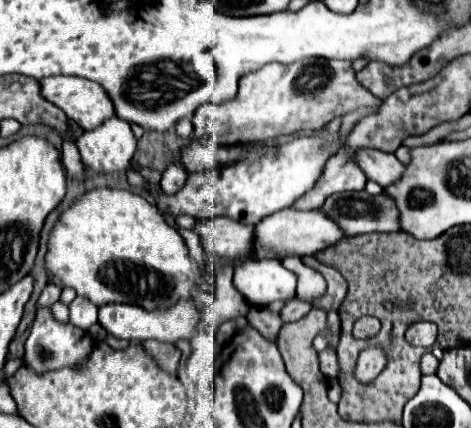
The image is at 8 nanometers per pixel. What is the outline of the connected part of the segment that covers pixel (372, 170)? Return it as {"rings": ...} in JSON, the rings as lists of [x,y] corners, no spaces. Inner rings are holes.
{"rings":[[[362,149],[356,153],[356,161],[360,169],[364,169],[366,177],[382,185],[384,189],[396,183],[404,175],[404,163],[396,159],[394,153],[376,151],[376,149]]]}

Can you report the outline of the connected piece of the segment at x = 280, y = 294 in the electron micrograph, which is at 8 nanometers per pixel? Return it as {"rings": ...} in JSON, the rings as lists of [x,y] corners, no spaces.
{"rings":[[[248,259],[234,267],[234,287],[254,307],[296,297],[296,275],[276,259]]]}

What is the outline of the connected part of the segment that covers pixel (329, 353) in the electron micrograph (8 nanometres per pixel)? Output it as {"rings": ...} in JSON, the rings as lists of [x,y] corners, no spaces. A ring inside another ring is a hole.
{"rings":[[[326,347],[320,353],[320,369],[322,369],[322,373],[326,377],[336,379],[336,375],[338,375],[338,359],[336,359],[336,351],[332,347]]]}

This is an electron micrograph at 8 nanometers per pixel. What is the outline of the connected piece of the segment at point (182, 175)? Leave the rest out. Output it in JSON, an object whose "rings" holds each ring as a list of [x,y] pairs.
{"rings":[[[172,163],[164,173],[162,173],[162,189],[164,193],[176,193],[184,187],[184,181],[188,179],[188,171],[180,163]]]}

